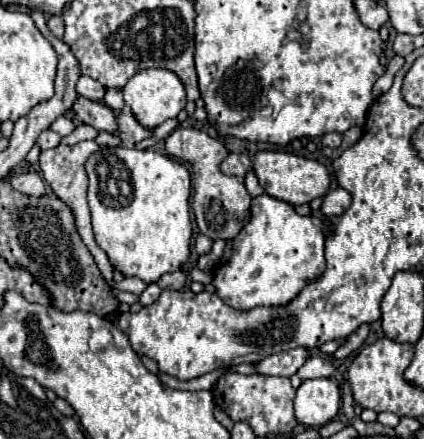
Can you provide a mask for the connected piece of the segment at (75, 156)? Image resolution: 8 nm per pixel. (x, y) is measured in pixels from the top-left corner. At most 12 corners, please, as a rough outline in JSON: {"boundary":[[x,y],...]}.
{"boundary":[[96,141],[40,153],[52,191],[72,209],[82,241],[106,281],[112,263],[96,245],[86,201],[86,159]]}

